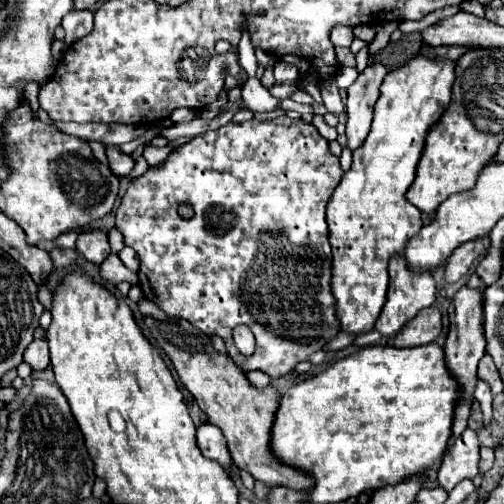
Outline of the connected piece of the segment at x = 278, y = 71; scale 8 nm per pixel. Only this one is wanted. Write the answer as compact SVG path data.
M276 61L274 77L276 77L278 83L282 83L282 81L296 81L298 79L298 69L288 65L288 63L284 63L284 61Z

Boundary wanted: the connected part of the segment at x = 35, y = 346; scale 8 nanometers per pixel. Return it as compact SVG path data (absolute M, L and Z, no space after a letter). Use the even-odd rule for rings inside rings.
M38 327L34 331L34 341L28 345L24 351L24 361L34 369L34 371L44 371L50 365L50 353L48 353L48 341L46 341L46 331Z

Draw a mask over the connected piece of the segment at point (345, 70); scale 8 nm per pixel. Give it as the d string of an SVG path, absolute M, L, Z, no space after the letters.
M341 67L336 74L335 83L338 88L347 89L358 77L358 72L352 67Z

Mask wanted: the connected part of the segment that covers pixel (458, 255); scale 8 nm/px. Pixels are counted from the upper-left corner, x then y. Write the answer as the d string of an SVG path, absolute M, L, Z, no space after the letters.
M488 237L484 239L474 239L474 241L468 241L464 245L460 245L452 257L446 261L444 265L444 279L446 283L454 283L458 281L462 275L468 273L472 261L480 255L480 253L486 253L488 249Z

